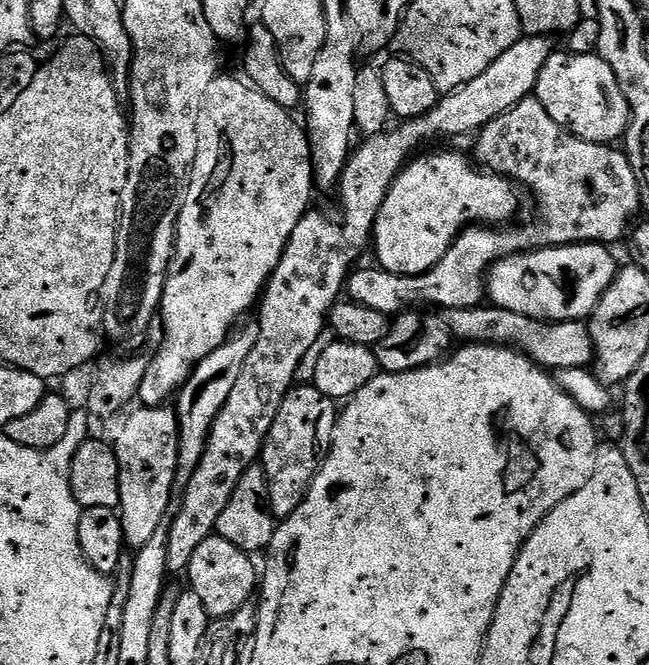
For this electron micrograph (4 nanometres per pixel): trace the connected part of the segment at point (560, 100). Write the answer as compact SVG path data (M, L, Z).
M567 50L553 51L552 57L542 68L542 74L538 76L534 95L542 102L542 106L546 106L546 112L550 114L550 118L554 118L554 122L558 122L558 126L595 144L612 144L619 141L628 128L628 120L632 117L626 94L622 94L622 86L614 70L610 70L610 66L598 54L578 56Z

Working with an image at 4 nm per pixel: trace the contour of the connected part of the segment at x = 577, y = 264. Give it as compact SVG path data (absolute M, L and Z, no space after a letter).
M558 244L551 248L538 248L508 256L492 265L486 277L486 296L495 307L526 314L526 318L552 322L587 321L598 302L606 294L618 275L618 263L612 257L613 249L603 244Z

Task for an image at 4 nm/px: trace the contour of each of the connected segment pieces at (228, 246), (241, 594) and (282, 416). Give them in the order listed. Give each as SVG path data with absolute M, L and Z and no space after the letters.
M217 75L215 82L210 86L206 101L206 115L202 120L202 135L200 138L200 151L196 154L196 160L192 163L192 175L188 177L186 191L182 196L180 205L180 225L176 227L176 259L172 261L172 272L168 275L166 290L164 291L164 301L160 307L162 324L164 320L164 330L166 340L160 348L160 353L156 356L156 361L151 361L146 378L142 380L140 387L139 403L146 408L159 408L169 403L168 399L175 397L183 388L193 369L200 364L214 350L218 350L237 327L236 319L244 316L248 311L257 307L262 293L268 286L268 281L274 274L280 259L288 244L292 243L292 236L296 233L304 216L313 207L312 192L314 193L314 177L312 175L312 155L308 145L308 134L303 127L300 128L292 121L293 113L289 109L283 108L278 102L274 102L266 94L259 92L251 83L243 79L235 80L232 76Z
M215 534L206 538L198 550L194 550L186 579L192 583L189 584L190 591L202 598L202 606L206 606L209 617L233 616L251 601L248 600L251 596L253 599L258 588L258 568L252 565L252 560L253 557L234 546L234 542L226 542L226 538Z
M293 386L286 394L262 453L262 467L270 486L270 506L277 521L285 520L302 506L312 479L331 449L338 419L337 401L326 398L315 386L300 387Z

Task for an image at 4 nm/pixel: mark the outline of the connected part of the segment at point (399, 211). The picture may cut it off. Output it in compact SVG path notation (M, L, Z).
M432 152L429 156L419 156L409 159L400 169L376 215L374 248L376 244L379 267L384 267L385 273L393 276L420 276L429 272L465 228L477 222L511 221L508 219L520 208L520 196L516 193L518 188L513 181L506 176L497 176L495 172L481 170L462 153Z

